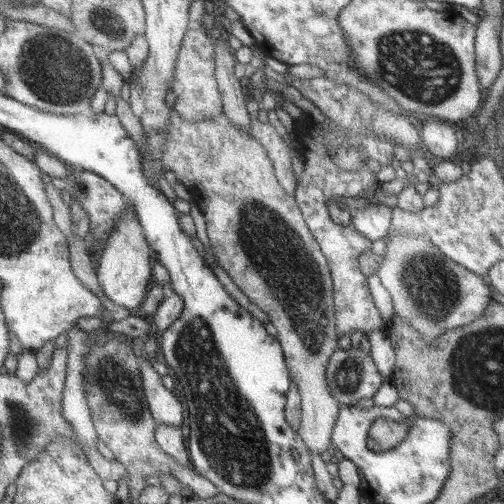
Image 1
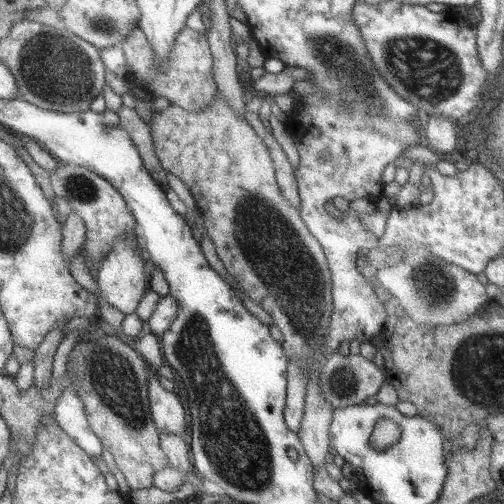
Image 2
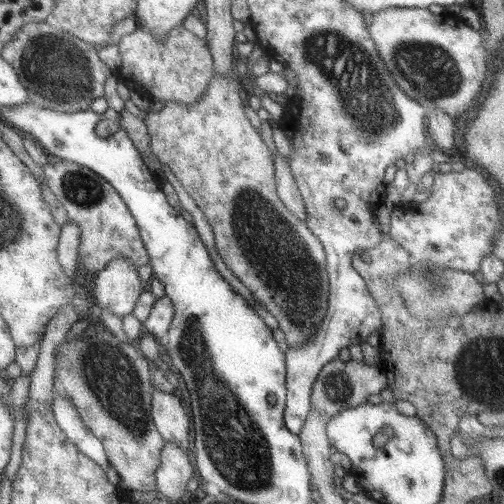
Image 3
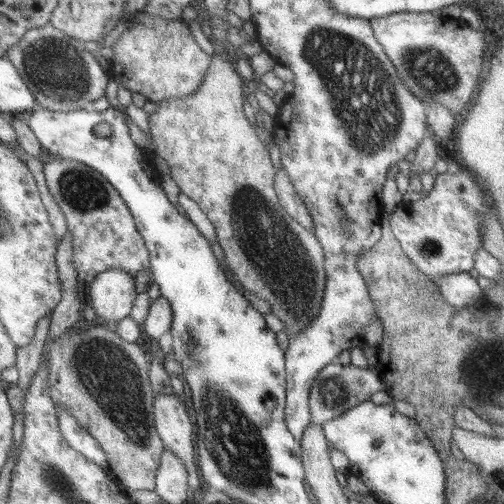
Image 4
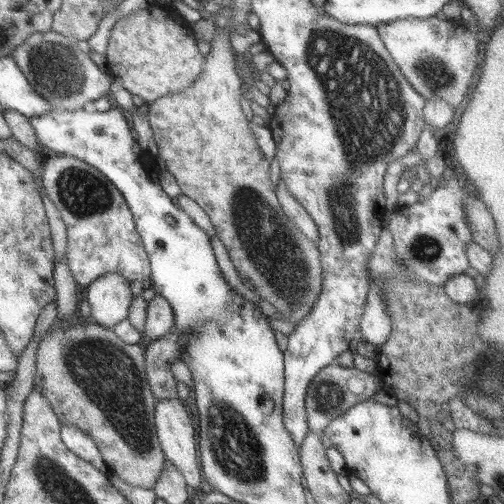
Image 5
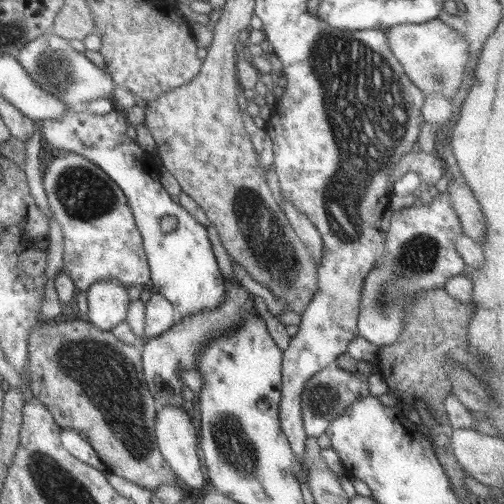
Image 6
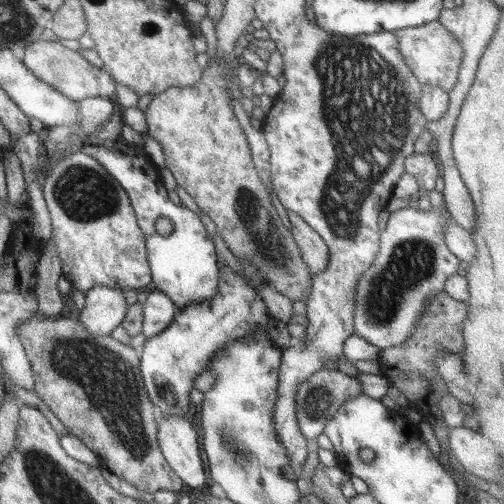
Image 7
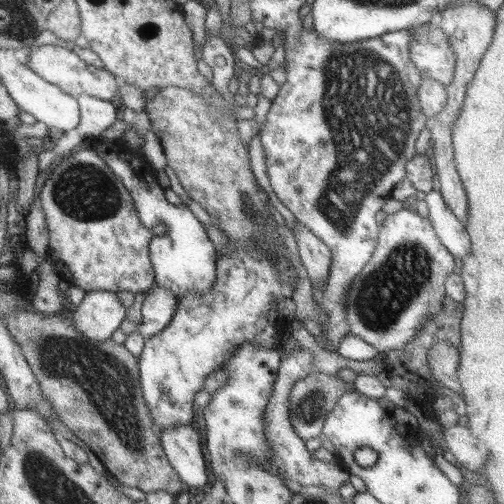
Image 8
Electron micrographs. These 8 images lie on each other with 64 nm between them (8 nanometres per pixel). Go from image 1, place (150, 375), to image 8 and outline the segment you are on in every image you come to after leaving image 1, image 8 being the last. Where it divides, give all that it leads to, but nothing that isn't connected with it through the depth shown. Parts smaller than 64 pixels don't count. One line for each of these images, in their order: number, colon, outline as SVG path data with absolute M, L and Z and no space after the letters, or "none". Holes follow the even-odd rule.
2: M155 370L149 372L147 380L147 398L149 398L149 418L161 430L161 434L183 436L185 432L185 412L175 392L167 392L159 386L155 378Z
3: M153 388L151 422L155 422L155 428L165 442L175 442L185 454L189 452L189 418L179 396L173 396L171 392L163 394Z
4: M157 394L153 400L153 426L171 454L175 454L187 472L187 484L195 492L201 494L201 474L197 472L195 458L193 458L193 434L195 426L185 412L185 404L181 398L175 396L161 396Z
5: M159 400L155 404L153 428L155 428L155 434L159 438L159 444L161 444L161 450L165 454L165 460L169 464L173 464L173 468L177 472L181 472L181 476L183 476L187 486L191 486L193 490L199 490L201 470L199 470L197 450L195 450L195 426L193 426L193 420L189 418L189 414L185 412L181 400Z
6: M161 406L157 410L155 416L155 440L157 440L157 448L161 450L161 456L165 460L165 464L169 466L169 470L177 476L177 480L181 480L183 484L187 484L191 490L193 488L201 488L205 484L205 474L197 456L197 436L195 436L195 426L191 422L191 418L183 412L183 408L173 408L173 406Z
7: M161 416L157 426L157 444L171 472L191 488L205 486L205 472L197 448L197 432L187 418Z
8: M177 424L173 428L163 428L163 432L157 436L169 466L179 480L187 484L191 492L201 490L203 484L207 484L207 472L201 456L199 434L189 424Z

